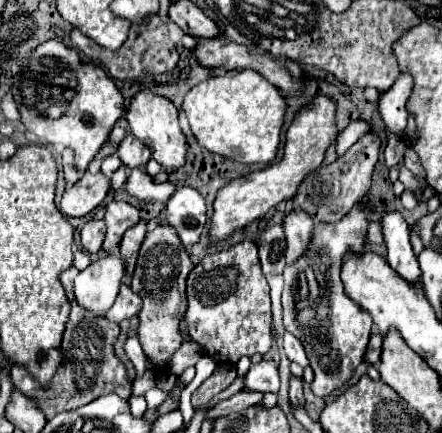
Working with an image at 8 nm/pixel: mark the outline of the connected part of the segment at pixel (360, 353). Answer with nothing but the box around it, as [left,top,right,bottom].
[282,204,372,398]

